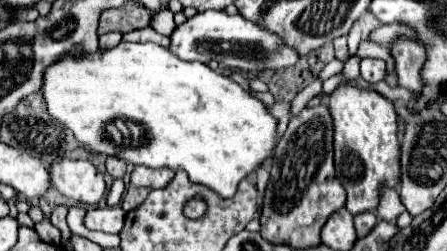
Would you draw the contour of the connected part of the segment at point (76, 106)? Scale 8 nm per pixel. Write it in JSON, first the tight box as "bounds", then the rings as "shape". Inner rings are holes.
{"bounds":[42,43,278,199],"shape":[[[120,43],[110,51],[100,51],[100,55],[66,55],[46,69],[42,93],[48,113],[64,123],[76,135],[76,139],[90,149],[120,157],[132,165],[146,165],[154,169],[168,167],[174,171],[184,169],[192,183],[212,189],[222,199],[230,199],[244,177],[252,177],[260,165],[272,159],[278,143],[278,121],[270,115],[268,107],[260,99],[252,97],[232,79],[212,71],[208,65],[198,61],[182,61],[170,53],[170,49],[156,43]],[[116,119],[138,125],[136,135],[140,135],[130,137],[130,145],[116,145],[114,139],[108,137],[106,125],[114,123]]]}

